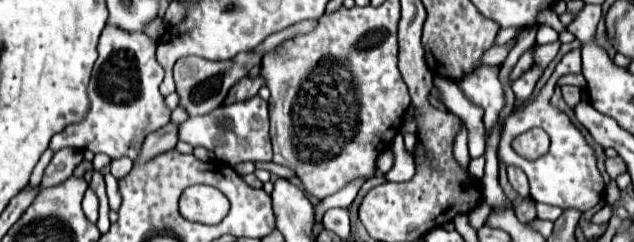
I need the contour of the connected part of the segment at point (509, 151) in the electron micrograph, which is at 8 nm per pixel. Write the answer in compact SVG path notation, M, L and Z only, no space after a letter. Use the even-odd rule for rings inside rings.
M547 85L547 87L541 89L539 97L535 97L535 99L531 99L527 103L521 103L523 107L515 103L515 113L511 113L507 117L507 121L503 125L503 131L501 131L501 141L499 141L499 149L497 149L498 159L506 167L514 165L525 171L525 175L529 177L531 199L533 201L547 203L547 205L557 205L561 209L577 209L577 211L585 213L603 199L605 183L603 183L603 177L601 177L601 173L597 169L595 151L585 143L583 135L571 123L571 119L563 111L559 111L557 107L553 107L549 103L551 95L553 95L553 91ZM531 127L541 127L551 137L549 151L537 161L523 159L511 147L513 137L529 131Z

